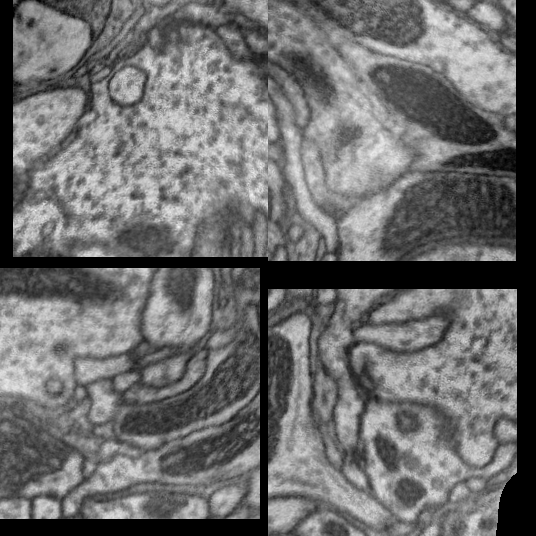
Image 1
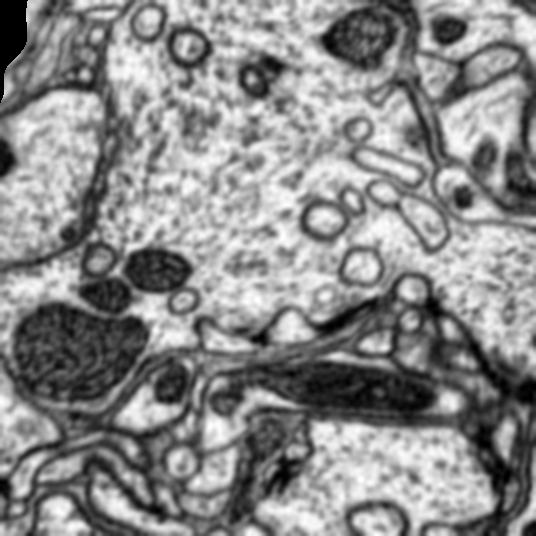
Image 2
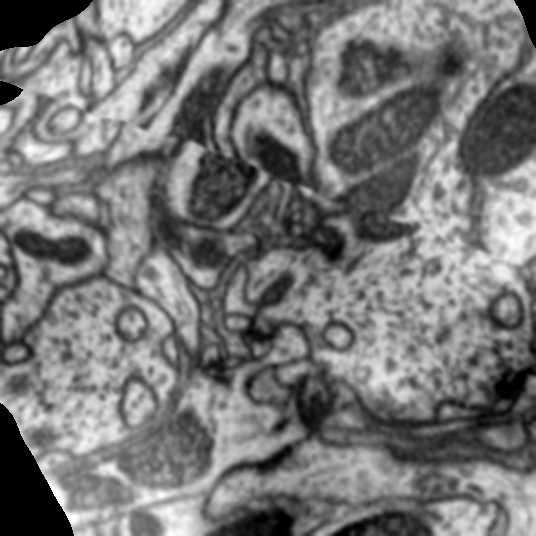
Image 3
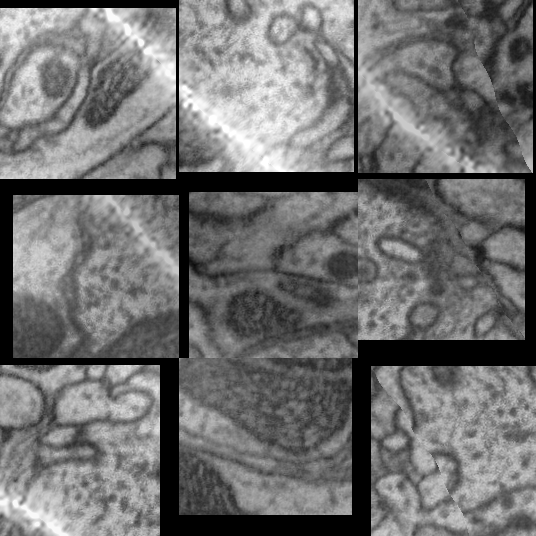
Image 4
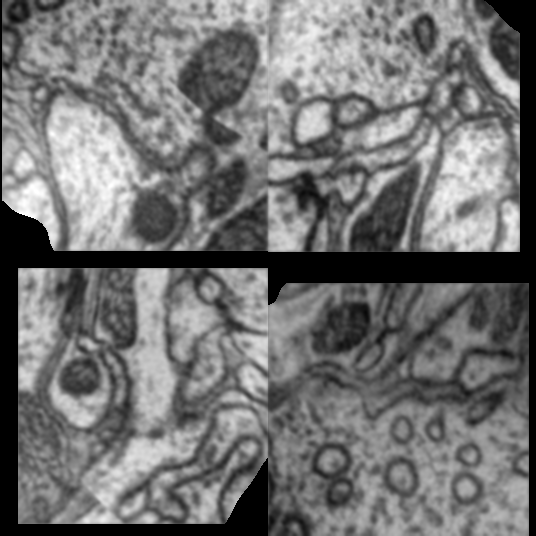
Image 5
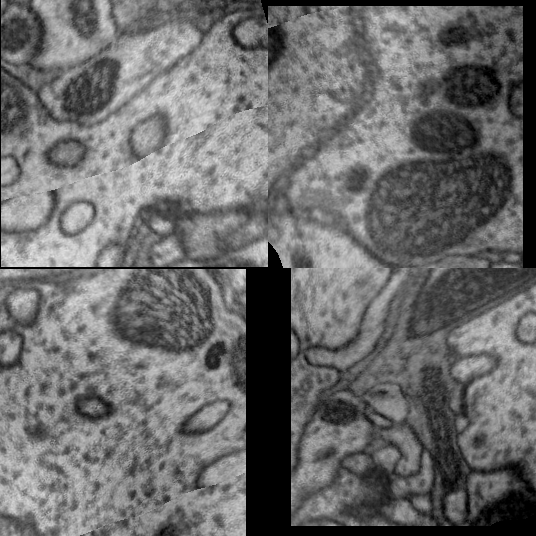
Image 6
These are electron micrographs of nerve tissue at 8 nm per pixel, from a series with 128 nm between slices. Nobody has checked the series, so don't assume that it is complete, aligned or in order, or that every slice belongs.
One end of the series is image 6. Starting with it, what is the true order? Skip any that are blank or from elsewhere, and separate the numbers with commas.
6, 2, 5, 4, 3, 1

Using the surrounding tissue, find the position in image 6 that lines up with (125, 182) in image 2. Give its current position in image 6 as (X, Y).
(362, 13)

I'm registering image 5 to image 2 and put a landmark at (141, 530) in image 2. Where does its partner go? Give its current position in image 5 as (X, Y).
(226, 438)

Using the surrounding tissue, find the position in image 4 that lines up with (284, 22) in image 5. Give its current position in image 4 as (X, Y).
(274, 343)

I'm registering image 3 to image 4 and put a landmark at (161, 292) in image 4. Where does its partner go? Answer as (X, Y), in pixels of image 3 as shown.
(424, 245)

